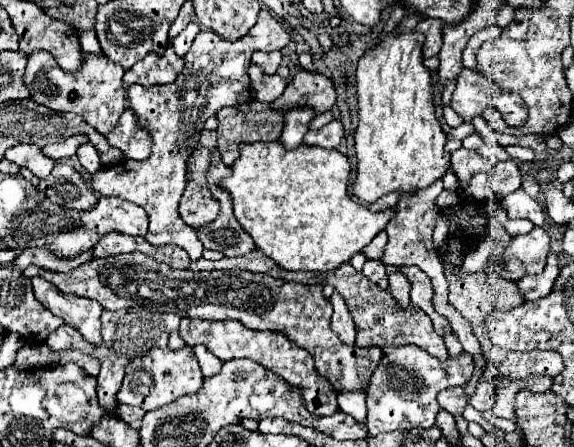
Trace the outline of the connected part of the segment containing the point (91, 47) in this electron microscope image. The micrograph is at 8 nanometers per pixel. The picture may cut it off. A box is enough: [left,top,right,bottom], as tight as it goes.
[80,31,102,55]

